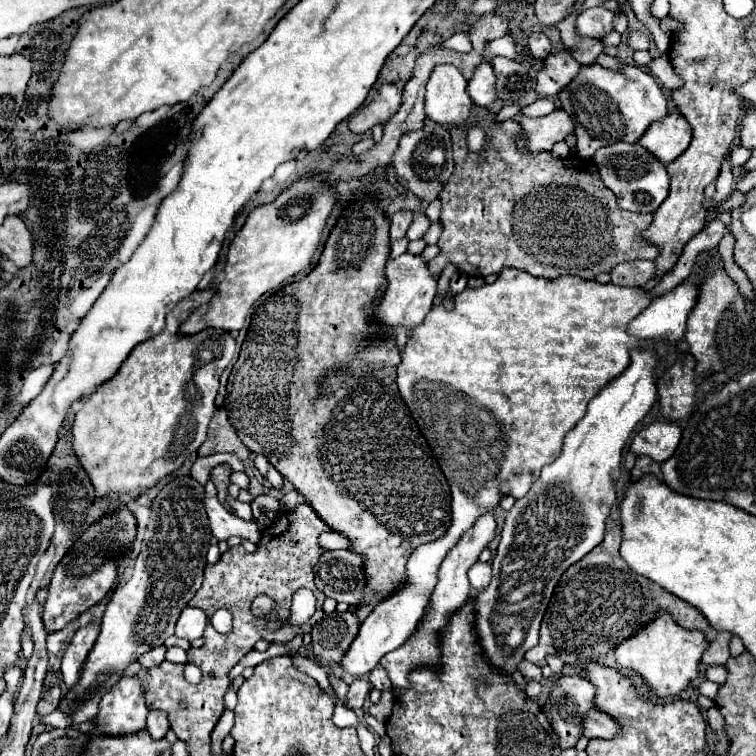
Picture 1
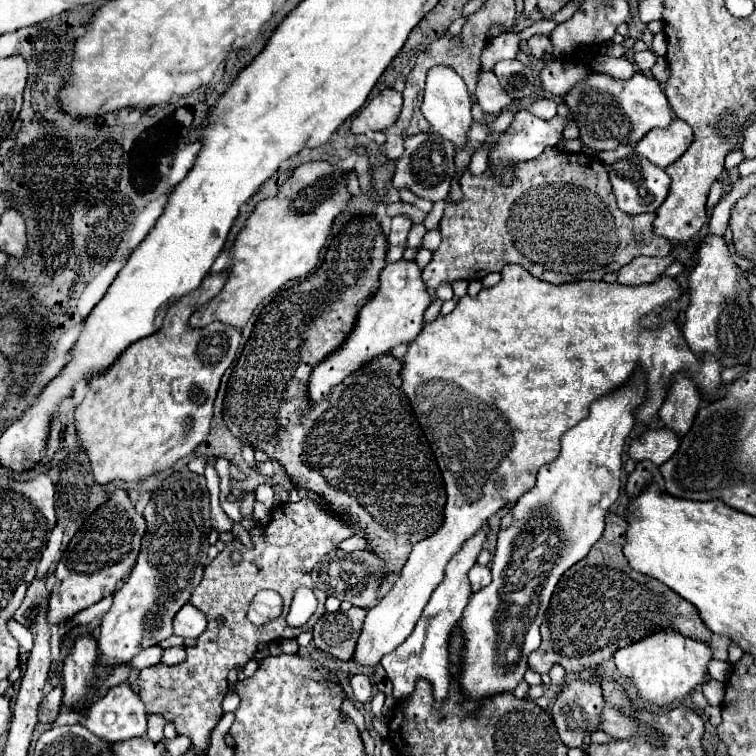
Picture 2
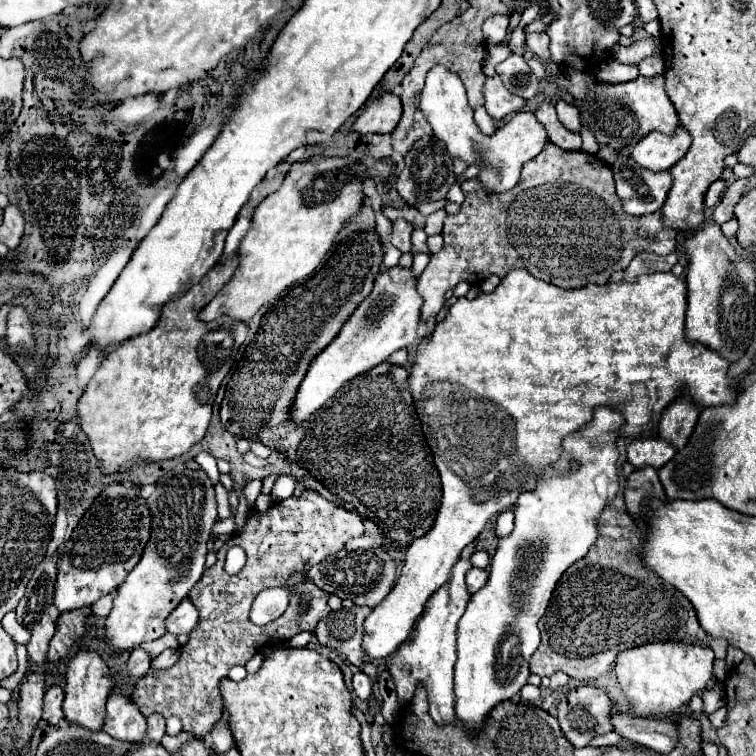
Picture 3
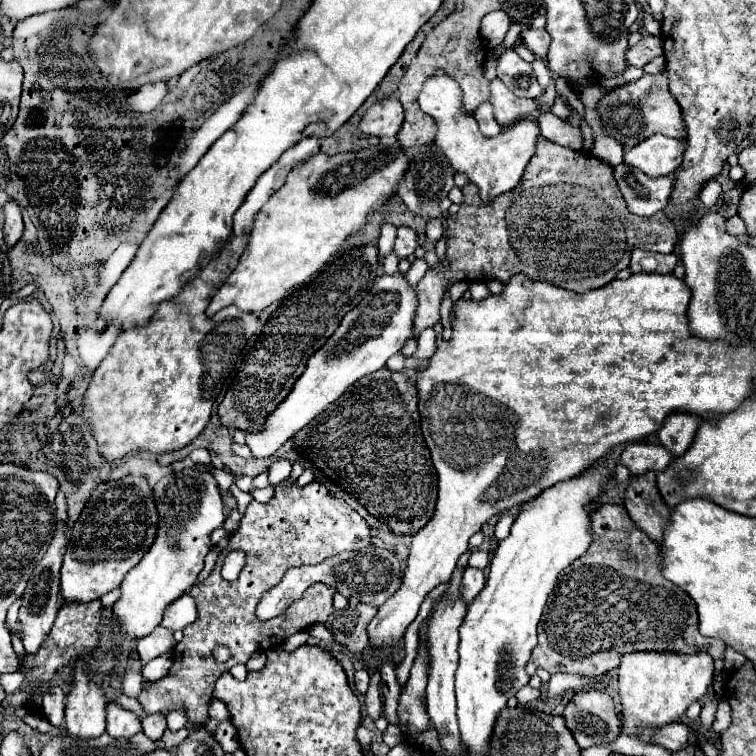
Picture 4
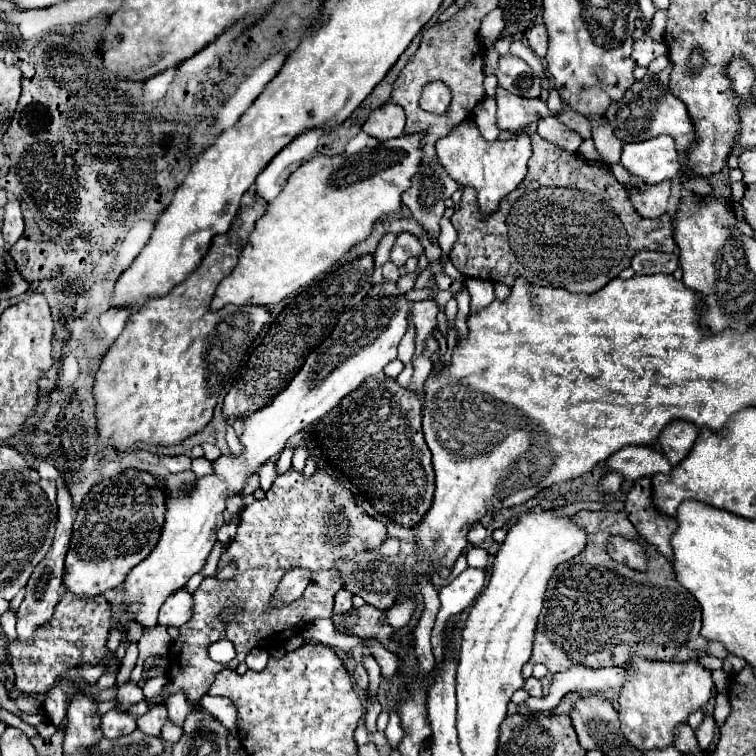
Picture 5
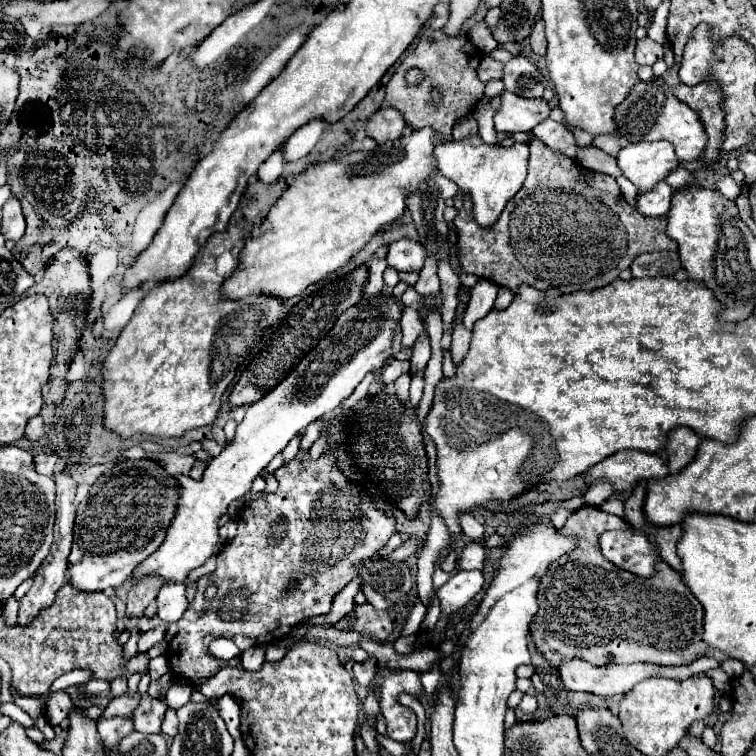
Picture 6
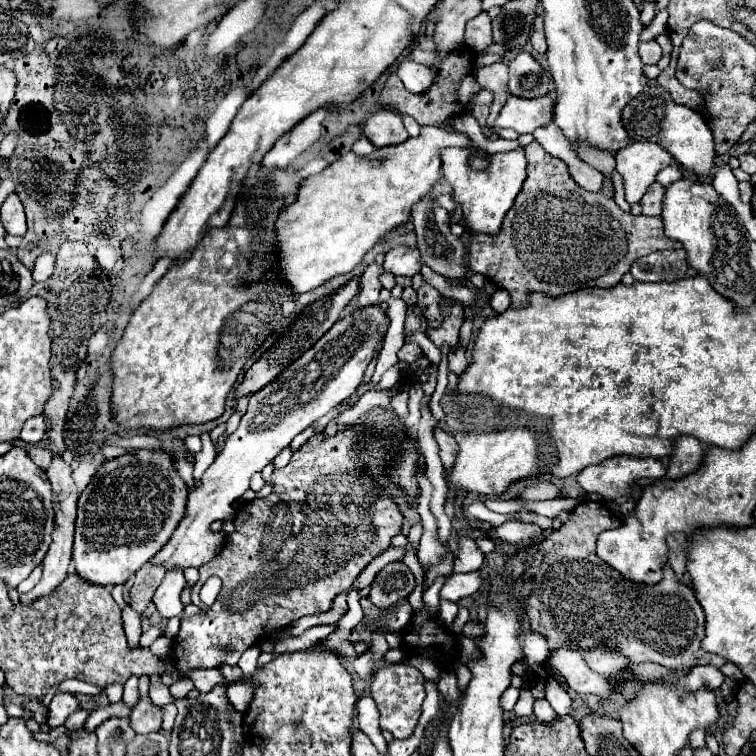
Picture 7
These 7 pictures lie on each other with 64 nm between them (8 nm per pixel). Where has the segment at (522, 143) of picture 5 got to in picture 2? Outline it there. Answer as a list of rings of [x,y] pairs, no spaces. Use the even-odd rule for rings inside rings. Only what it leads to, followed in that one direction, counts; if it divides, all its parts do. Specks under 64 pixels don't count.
[[[436,66],[428,72],[426,78],[426,90],[424,90],[424,100],[422,100],[422,114],[432,126],[436,134],[442,138],[450,140],[456,150],[466,150],[468,148],[468,132],[472,128],[472,114],[470,114],[470,96],[466,92],[464,80],[450,68],[450,66]],[[518,110],[512,124],[496,136],[496,140],[488,148],[488,168],[490,172],[502,182],[502,184],[512,184],[514,180],[514,168],[522,160],[532,160],[542,154],[546,146],[556,146],[560,140],[560,132],[564,130],[564,120],[556,116],[554,120],[540,120],[532,116],[528,110]]]

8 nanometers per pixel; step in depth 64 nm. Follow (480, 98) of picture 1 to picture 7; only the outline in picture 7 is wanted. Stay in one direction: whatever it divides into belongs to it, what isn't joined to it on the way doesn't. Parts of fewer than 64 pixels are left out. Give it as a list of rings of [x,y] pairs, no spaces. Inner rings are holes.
[[[508,96],[504,108],[496,118],[496,128],[512,128],[518,134],[532,134],[536,128],[552,122],[552,98],[540,96],[524,100]]]

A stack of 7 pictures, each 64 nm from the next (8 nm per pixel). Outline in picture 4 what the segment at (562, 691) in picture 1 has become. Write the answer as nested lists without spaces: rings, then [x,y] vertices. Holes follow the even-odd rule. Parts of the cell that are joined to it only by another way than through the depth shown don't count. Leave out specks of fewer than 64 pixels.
[[[602,690],[574,694],[564,708],[564,718],[580,748],[610,744],[620,736],[620,718],[614,710],[614,702]]]

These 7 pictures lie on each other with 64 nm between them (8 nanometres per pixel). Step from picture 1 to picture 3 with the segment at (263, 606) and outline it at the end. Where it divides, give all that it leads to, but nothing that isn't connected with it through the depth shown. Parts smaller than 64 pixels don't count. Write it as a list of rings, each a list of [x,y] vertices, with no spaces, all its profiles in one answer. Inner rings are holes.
[[[292,584],[262,590],[252,604],[250,620],[254,624],[268,624],[268,622],[276,620],[280,614],[284,614],[284,610],[288,608],[288,602],[290,602],[290,588],[292,588]]]

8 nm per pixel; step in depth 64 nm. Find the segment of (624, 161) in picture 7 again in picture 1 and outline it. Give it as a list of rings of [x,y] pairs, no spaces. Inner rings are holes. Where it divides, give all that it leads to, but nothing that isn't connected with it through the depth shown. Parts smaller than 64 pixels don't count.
[[[674,112],[668,114],[662,122],[652,124],[652,128],[648,128],[648,132],[644,132],[644,136],[640,138],[640,144],[662,164],[670,164],[690,146],[690,140],[690,124],[684,120],[682,114]]]

